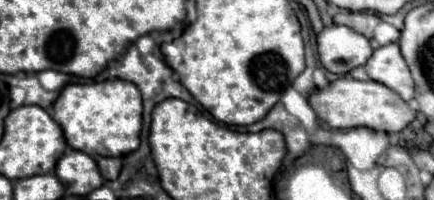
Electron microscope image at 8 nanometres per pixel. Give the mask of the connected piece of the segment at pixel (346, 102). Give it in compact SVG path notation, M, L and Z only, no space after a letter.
M339 77L331 81L325 89L317 89L309 95L309 105L321 121L333 129L351 129L351 127L369 127L375 131L403 131L413 119L415 109L409 107L395 91L379 85L375 81L357 81L351 77Z

